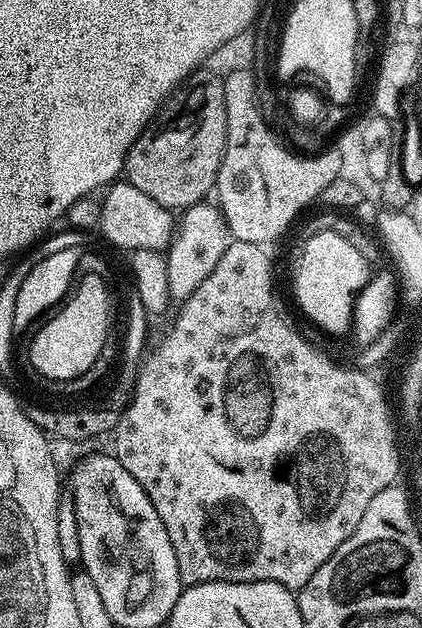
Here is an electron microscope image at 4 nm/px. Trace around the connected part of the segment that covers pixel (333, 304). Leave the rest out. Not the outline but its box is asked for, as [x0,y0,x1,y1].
[293,230,371,336]

